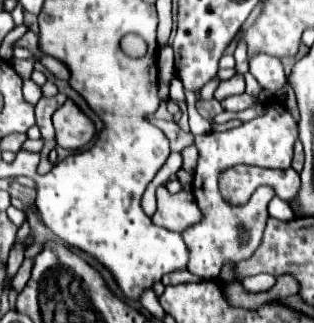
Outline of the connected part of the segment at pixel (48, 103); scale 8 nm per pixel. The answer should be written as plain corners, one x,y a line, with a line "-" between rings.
57,93
55,97
41,97
39,103
35,105
35,119
37,119
37,125
41,129
41,135
45,141
53,139
55,137
55,129
53,129
53,123
51,123
51,115
65,103
65,95
63,93

